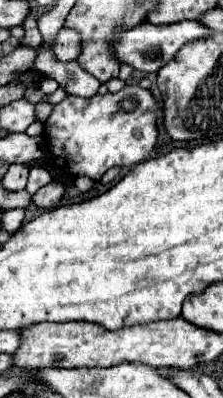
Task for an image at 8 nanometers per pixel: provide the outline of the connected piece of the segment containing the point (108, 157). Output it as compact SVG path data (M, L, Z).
M126 85L118 93L106 93L106 95L94 95L90 99L68 95L60 101L60 105L54 105L52 115L48 117L44 125L44 135L50 141L50 153L54 153L56 163L64 163L64 159L70 159L70 173L74 177L88 175L90 179L98 181L108 169L112 167L132 167L148 159L150 151L154 149L158 141L158 101L148 89L142 89L140 85Z

